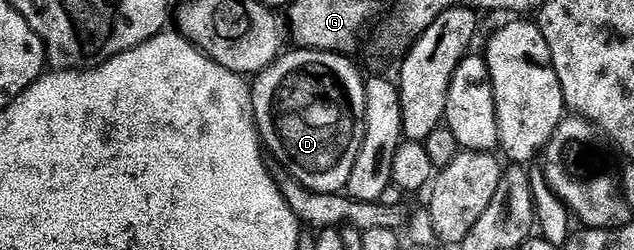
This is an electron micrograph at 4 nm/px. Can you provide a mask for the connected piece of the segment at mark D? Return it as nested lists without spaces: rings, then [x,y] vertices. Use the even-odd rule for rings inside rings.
[[[330,62],[298,66],[276,86],[270,100],[268,126],[258,131],[267,153],[271,157],[273,154],[279,165],[314,193],[341,193],[348,185],[350,172],[354,172],[358,114],[352,111],[348,86],[343,80],[342,72],[334,72],[334,64]]]

